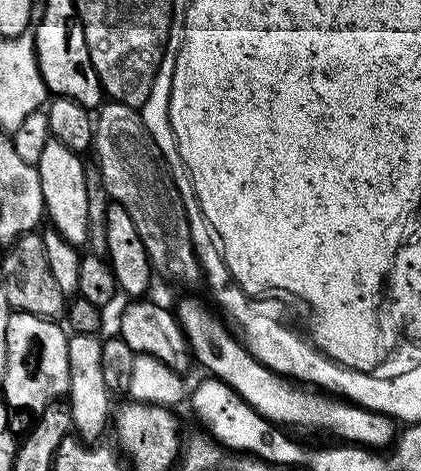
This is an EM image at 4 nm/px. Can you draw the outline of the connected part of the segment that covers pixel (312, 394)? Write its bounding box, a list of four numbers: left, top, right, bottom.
[176,296,396,449]

